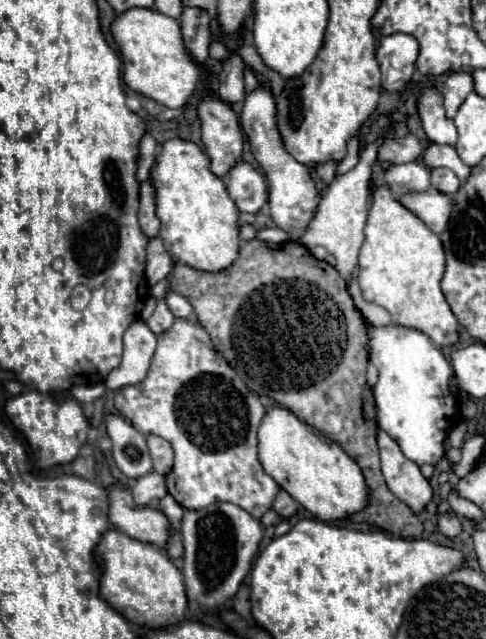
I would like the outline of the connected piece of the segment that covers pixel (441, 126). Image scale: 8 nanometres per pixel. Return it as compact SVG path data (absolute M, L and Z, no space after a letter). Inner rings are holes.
M427 86L421 90L417 98L417 112L423 122L423 130L427 132L427 138L431 142L455 144L457 130L455 130L453 120L445 116L443 94L437 88Z

